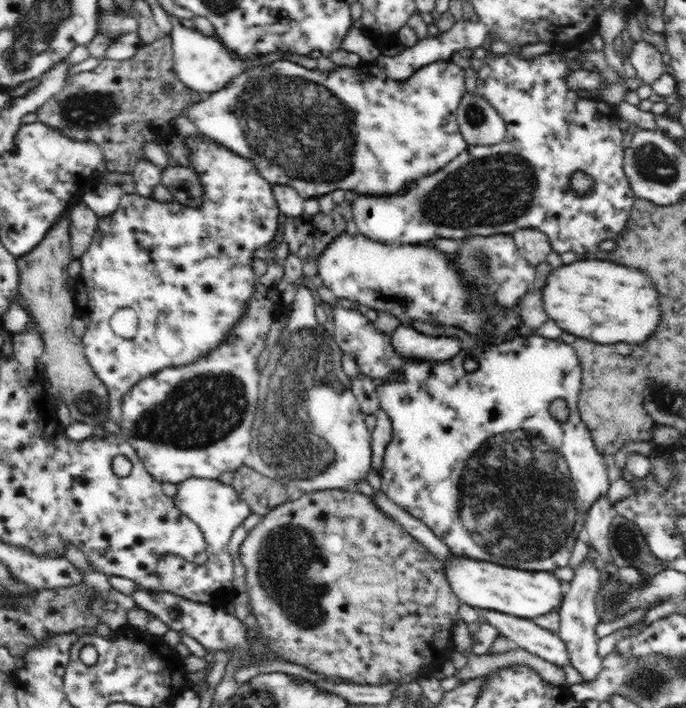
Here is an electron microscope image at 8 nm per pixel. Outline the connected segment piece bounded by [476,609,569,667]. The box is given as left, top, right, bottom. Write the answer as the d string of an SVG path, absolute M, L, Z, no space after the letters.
M476 609L481 620L486 620L494 628L499 630L499 634L506 636L512 645L527 649L528 652L540 656L548 662L558 666L569 665L569 658L567 655L566 645L564 641L556 635L553 631L540 628L534 620L523 619L504 612L490 610L490 609Z

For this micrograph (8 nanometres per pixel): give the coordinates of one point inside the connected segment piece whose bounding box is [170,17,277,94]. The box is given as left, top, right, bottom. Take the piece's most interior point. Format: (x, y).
(202, 62)

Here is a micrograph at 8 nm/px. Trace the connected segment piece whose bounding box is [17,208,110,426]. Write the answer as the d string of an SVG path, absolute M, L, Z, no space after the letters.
M69 208L64 210L64 214L58 217L58 222L48 230L44 240L34 250L18 258L18 298L33 316L32 320L40 330L45 346L40 359L45 364L47 380L59 394L60 400L69 408L71 420L102 426L110 421L107 417L108 391L89 365L81 339L74 335L72 329L72 318L76 315L75 299L73 289L66 288L68 267L73 261L70 251L70 212Z

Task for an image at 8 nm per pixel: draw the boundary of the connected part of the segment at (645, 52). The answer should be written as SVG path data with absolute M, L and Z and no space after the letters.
M642 39L632 45L629 61L637 72L637 78L641 78L646 84L651 85L661 74L665 73L662 53Z

